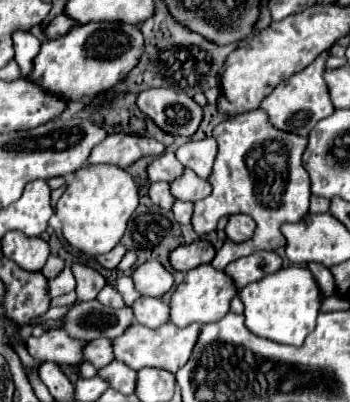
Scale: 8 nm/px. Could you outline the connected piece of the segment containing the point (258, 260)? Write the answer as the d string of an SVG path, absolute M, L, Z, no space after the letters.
M254 252L246 258L232 262L224 272L232 278L236 290L242 290L246 284L262 280L268 274L274 274L282 268L282 258L276 252Z

